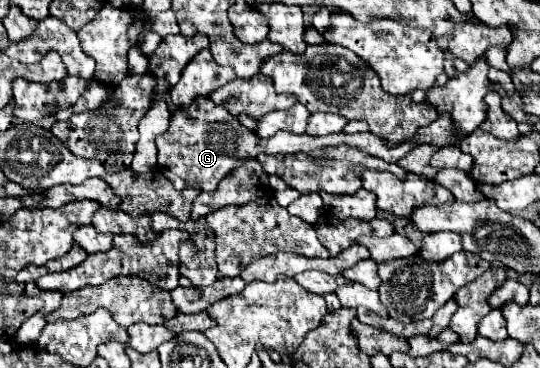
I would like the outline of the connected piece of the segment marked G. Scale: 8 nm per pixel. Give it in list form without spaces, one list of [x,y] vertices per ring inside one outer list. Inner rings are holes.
[[[195,99],[187,107],[177,107],[171,113],[169,129],[155,139],[159,159],[157,167],[159,171],[175,185],[175,189],[201,189],[201,191],[215,191],[217,183],[223,179],[223,175],[229,175],[235,167],[243,165],[249,159],[255,159],[261,151],[265,153],[309,153],[319,147],[329,145],[351,145],[359,147],[361,151],[369,155],[377,155],[381,159],[387,159],[389,163],[397,163],[403,159],[403,155],[409,153],[411,143],[403,143],[401,147],[387,147],[383,139],[371,135],[371,133],[357,133],[357,135],[345,135],[335,133],[327,137],[311,137],[311,135],[293,135],[293,133],[279,133],[271,139],[259,139],[251,129],[237,123],[237,117],[233,117],[227,109],[215,105],[211,99]],[[277,143],[277,149],[273,147]],[[273,147],[273,149],[271,149]]]

